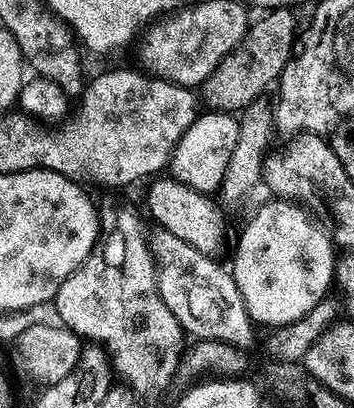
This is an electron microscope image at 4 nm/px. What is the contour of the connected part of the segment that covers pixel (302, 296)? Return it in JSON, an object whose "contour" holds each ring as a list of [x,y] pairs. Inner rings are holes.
{"contour":[[[270,202],[257,209],[250,225],[242,232],[238,250],[234,254],[232,284],[255,325],[281,326],[306,316],[312,306],[327,299],[334,280],[336,248],[331,237],[313,224],[315,221],[293,202]]]}

